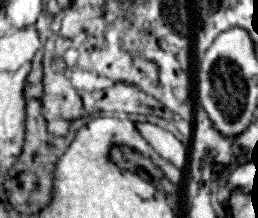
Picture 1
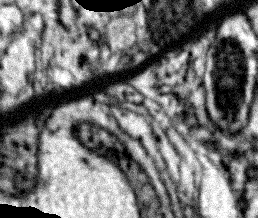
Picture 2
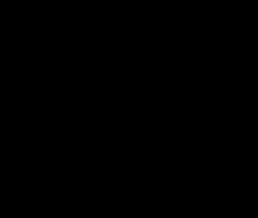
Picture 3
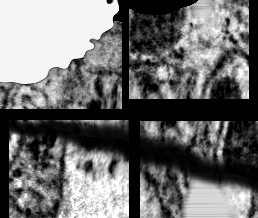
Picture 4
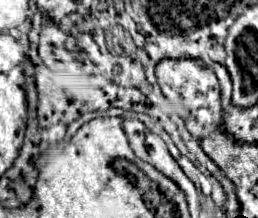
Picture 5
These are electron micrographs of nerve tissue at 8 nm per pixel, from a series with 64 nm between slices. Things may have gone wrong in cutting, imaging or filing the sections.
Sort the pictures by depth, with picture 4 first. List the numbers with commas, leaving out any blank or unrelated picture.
4, 2, 1, 5

